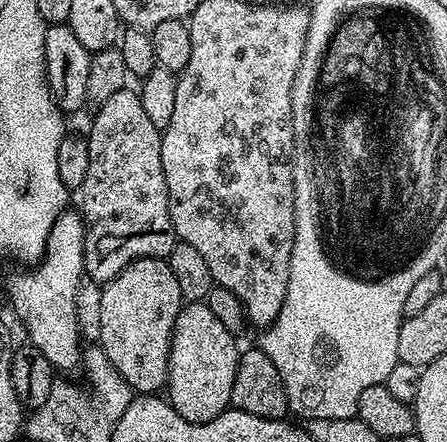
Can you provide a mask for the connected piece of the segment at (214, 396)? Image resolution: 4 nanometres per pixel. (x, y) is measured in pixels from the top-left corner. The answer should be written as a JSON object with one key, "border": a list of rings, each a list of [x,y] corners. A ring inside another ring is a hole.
{"border":[[[205,302],[184,303],[171,335],[165,396],[173,406],[173,410],[177,410],[177,414],[181,414],[181,418],[185,418],[185,422],[194,424],[209,422],[231,407],[233,378],[237,374],[241,351],[240,345],[235,345],[235,340],[236,337],[221,324],[220,319],[213,314]]]}

